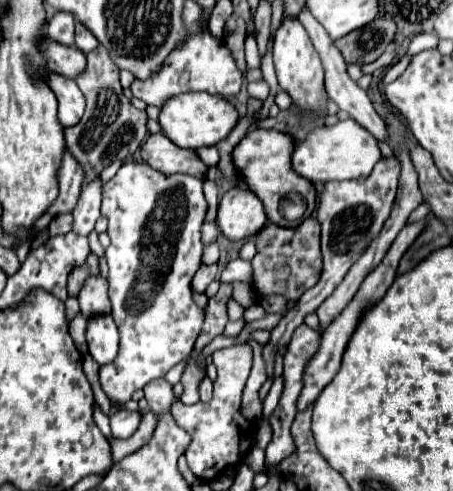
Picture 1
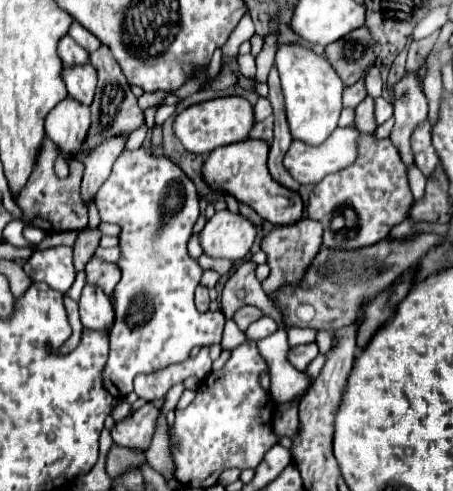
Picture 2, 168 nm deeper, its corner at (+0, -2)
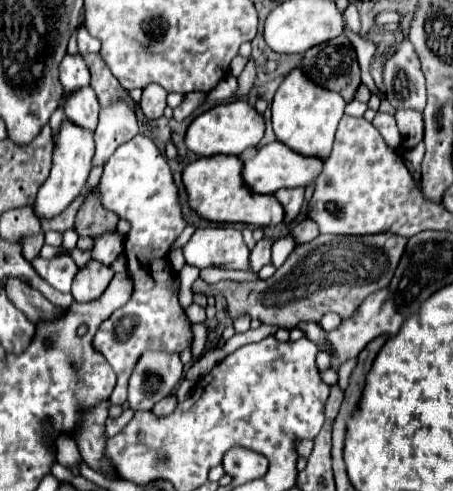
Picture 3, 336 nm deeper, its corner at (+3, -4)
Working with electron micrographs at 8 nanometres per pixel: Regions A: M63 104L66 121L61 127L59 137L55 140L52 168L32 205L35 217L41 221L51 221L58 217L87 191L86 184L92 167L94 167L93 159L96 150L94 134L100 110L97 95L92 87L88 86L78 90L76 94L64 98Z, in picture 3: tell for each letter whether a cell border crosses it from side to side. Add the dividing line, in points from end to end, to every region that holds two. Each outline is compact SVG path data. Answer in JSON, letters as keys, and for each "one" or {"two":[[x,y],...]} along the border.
{"A":{"two":[[66,120],[68,119],[75,125],[93,134]]}}

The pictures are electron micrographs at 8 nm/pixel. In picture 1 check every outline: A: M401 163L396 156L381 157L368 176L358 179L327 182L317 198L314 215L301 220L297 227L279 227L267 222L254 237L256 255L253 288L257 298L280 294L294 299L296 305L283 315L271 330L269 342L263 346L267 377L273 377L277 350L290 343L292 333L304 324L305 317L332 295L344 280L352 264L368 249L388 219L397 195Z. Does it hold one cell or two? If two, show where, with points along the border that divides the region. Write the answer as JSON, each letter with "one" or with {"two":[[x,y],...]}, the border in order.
{"A":{"two":[[314,214],[320,225],[321,273],[317,281],[310,288],[294,299]]}}

